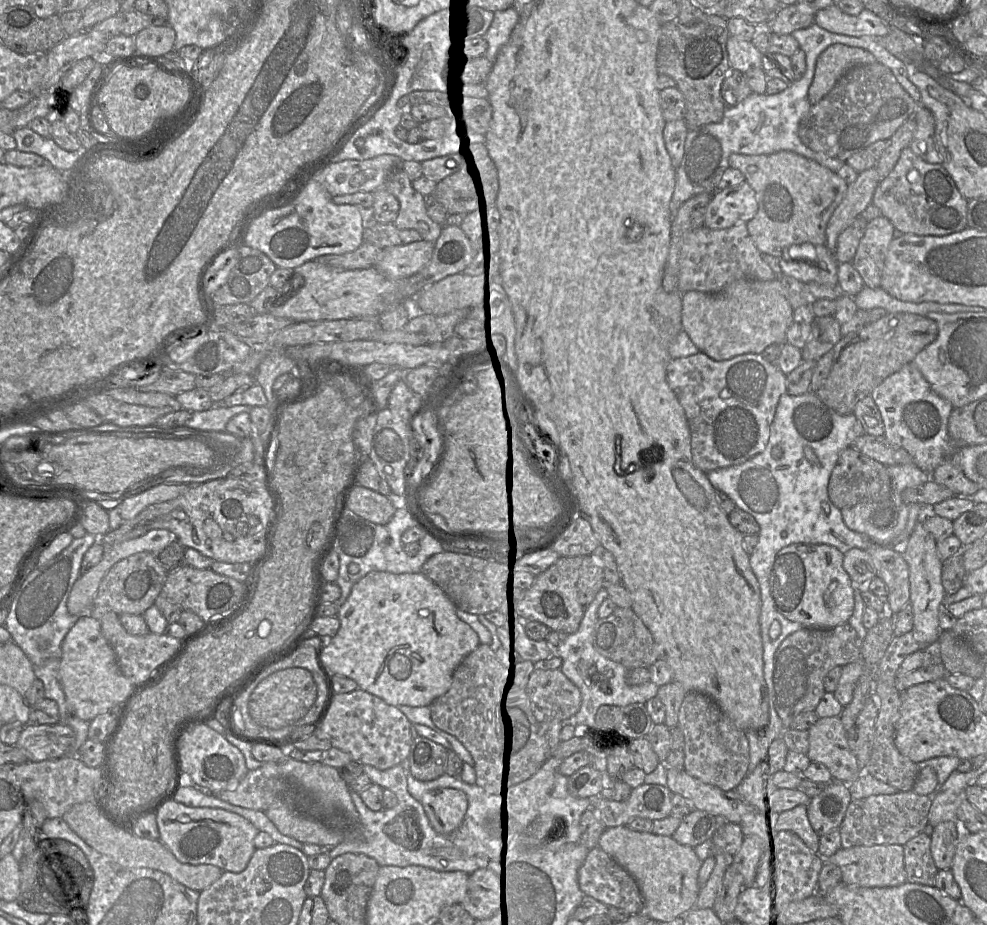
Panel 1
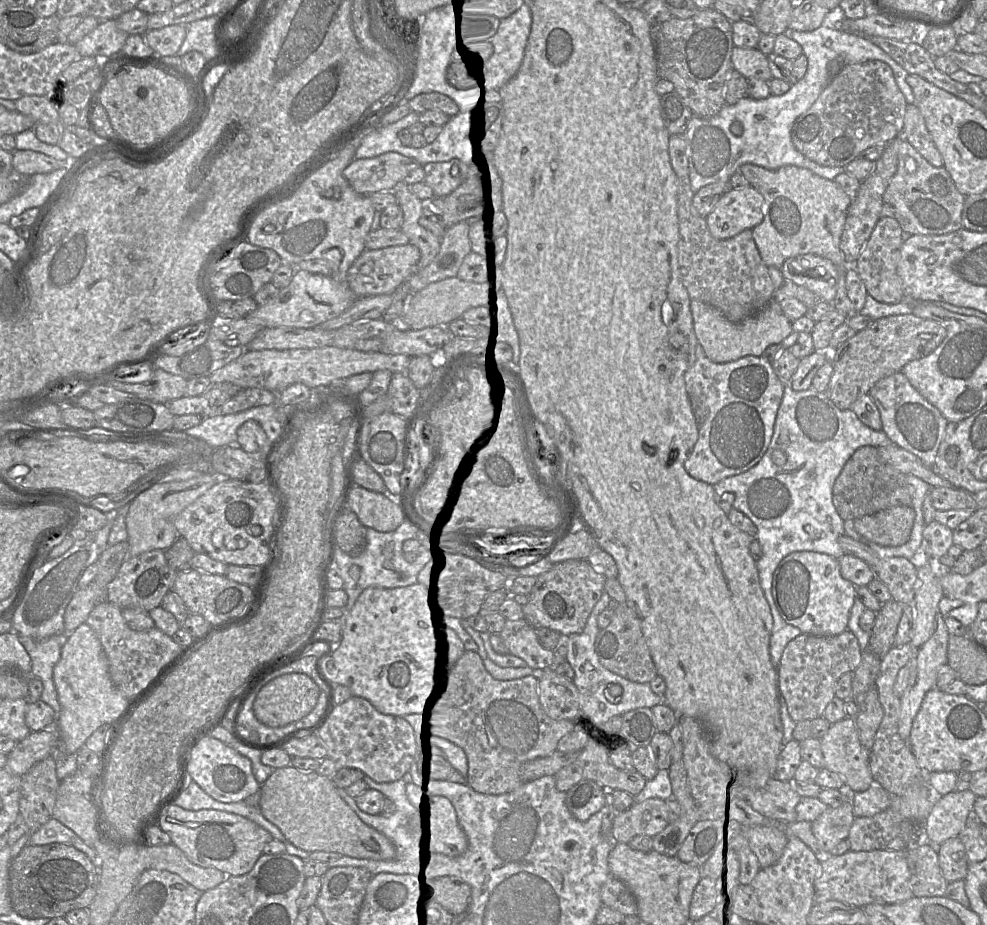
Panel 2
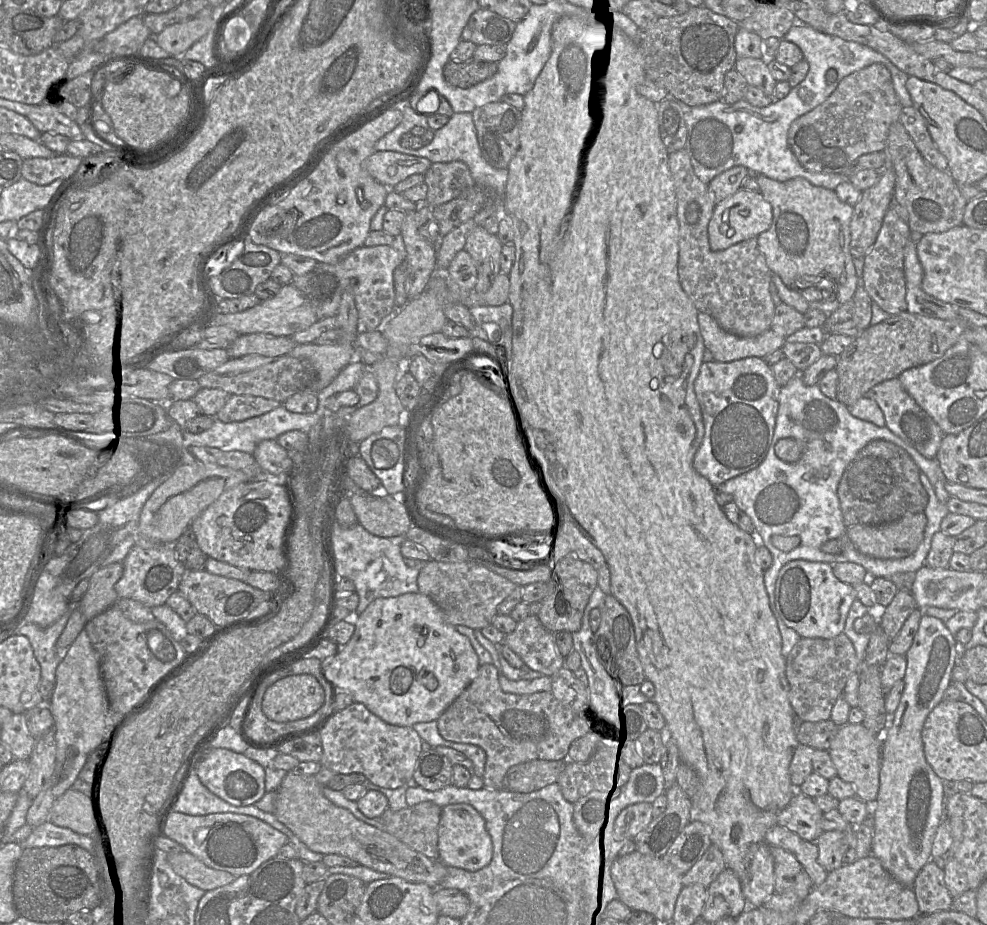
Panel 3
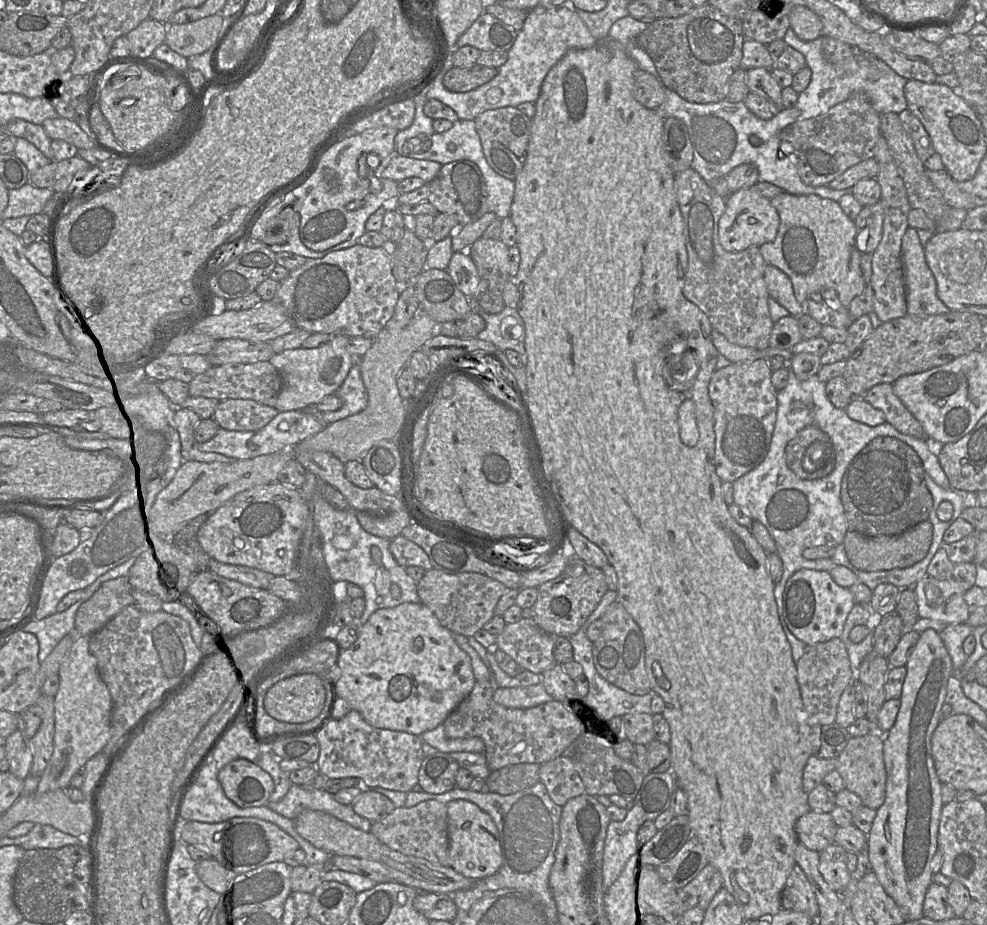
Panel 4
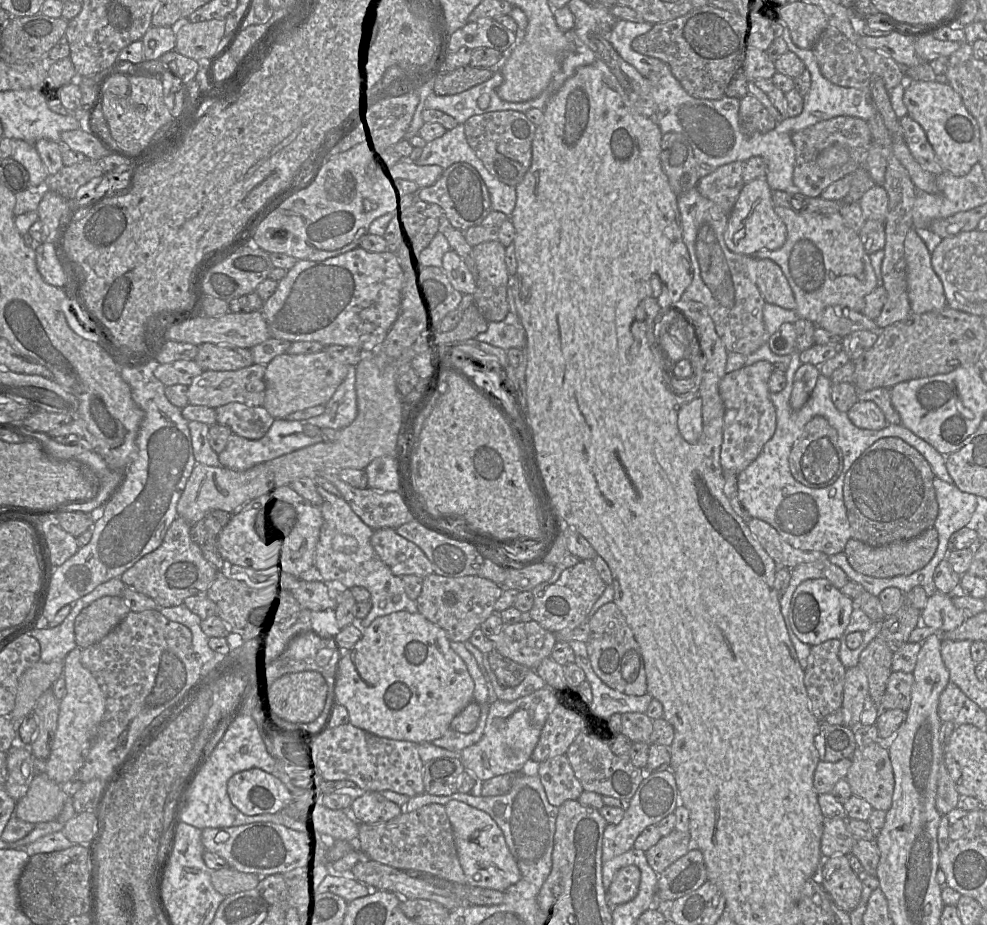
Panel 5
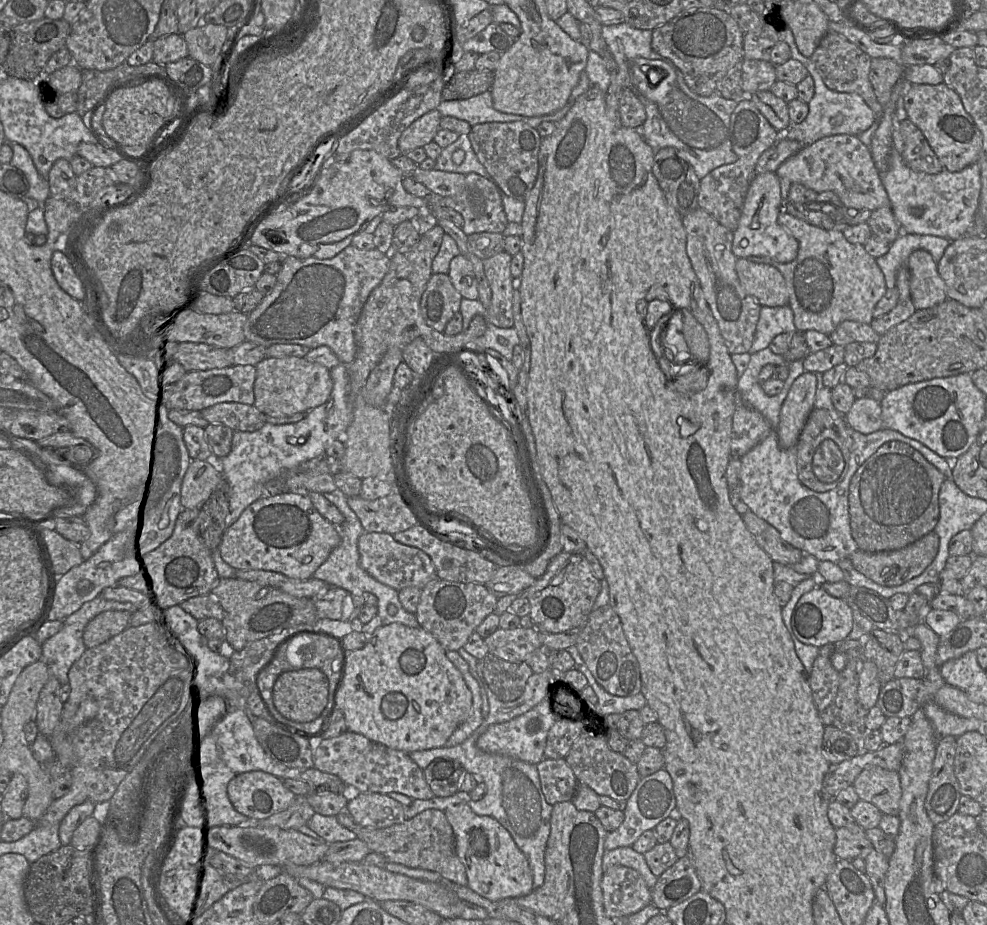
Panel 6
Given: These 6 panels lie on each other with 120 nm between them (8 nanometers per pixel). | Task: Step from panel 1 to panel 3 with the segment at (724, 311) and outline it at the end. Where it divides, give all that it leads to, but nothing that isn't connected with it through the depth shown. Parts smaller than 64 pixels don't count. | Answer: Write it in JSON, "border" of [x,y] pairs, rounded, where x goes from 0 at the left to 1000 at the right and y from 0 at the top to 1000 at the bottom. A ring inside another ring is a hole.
{"border":[[[708,337],[707,350],[713,373],[725,391],[739,392],[756,386],[775,387],[796,371],[796,364],[778,356],[764,364],[750,364],[735,358],[718,339]]]}

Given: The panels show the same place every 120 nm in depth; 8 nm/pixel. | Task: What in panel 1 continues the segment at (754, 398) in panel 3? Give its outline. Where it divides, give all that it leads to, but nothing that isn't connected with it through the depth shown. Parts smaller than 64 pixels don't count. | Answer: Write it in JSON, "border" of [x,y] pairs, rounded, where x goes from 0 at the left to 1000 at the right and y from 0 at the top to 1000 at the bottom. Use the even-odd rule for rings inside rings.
{"border":[[[708,381],[697,386],[680,388],[676,395],[675,406],[679,419],[685,426],[688,436],[694,444],[700,470],[701,497],[702,502],[706,506],[714,511],[717,511],[721,508],[750,503],[775,485],[779,477],[780,461],[783,456],[790,429],[797,423],[796,405],[787,397],[786,394],[780,392],[772,386],[771,383],[752,383],[739,389],[724,390],[717,386],[714,382]]]}

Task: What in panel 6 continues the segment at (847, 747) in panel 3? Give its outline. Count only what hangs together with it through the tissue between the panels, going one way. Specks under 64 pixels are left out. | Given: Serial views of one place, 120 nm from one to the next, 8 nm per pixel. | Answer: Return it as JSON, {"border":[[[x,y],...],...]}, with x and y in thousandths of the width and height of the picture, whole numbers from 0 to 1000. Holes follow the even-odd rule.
{"border":[[[890,828],[874,832],[864,846],[870,863],[887,870],[895,880],[910,882],[914,853],[910,835],[902,834]]]}

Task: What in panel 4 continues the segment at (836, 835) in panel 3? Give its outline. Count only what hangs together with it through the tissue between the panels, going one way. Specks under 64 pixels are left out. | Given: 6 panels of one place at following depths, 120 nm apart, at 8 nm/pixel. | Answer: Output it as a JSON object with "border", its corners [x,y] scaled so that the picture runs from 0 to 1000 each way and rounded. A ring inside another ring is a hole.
{"border":[[[848,911],[831,921],[830,942],[838,956],[851,968],[862,952],[862,944],[857,935],[857,922]]]}

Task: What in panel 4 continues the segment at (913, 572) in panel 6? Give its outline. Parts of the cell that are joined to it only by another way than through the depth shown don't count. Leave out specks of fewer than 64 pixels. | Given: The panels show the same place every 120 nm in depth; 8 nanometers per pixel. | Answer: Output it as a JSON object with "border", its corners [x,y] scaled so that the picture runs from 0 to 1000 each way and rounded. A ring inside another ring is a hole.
{"border":[[[937,562],[912,578],[878,581],[859,573],[855,581],[855,591],[861,609],[868,615],[883,618],[913,615],[925,612],[937,603],[945,583],[945,568]]]}

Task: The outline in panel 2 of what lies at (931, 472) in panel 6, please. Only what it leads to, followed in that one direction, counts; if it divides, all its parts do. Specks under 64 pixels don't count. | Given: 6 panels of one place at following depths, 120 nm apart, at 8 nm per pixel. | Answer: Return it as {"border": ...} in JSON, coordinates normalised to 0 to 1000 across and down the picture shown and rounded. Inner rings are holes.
{"border":[[[873,482],[858,497],[845,521],[845,547],[855,563],[906,548],[924,548],[925,528],[920,523],[918,514],[899,501],[891,491],[890,483]]]}

